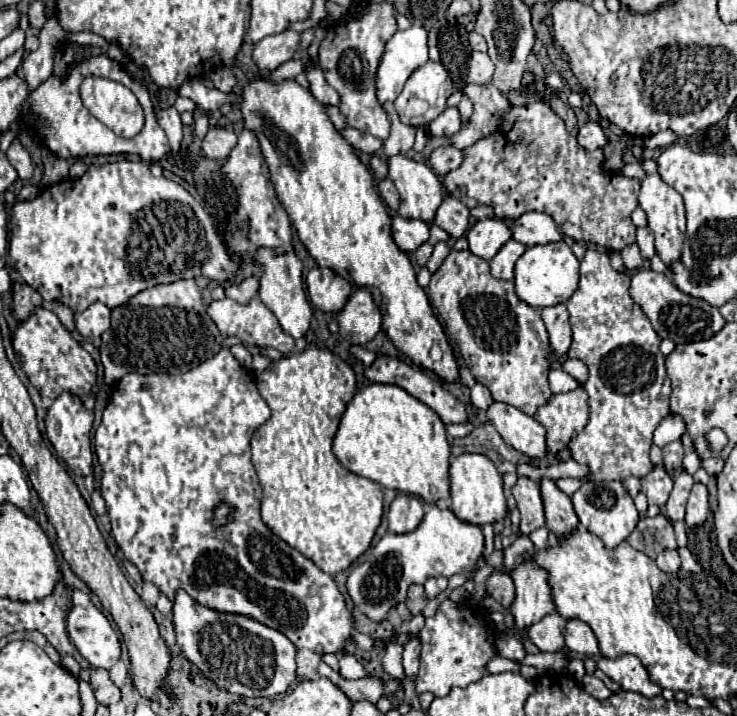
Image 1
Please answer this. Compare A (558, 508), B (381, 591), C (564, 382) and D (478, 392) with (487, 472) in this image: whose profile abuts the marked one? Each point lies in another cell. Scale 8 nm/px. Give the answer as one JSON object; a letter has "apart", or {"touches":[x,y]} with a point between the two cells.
{"A":"apart","B":{"touches":[461,519]},"C":"apart","D":"apart"}

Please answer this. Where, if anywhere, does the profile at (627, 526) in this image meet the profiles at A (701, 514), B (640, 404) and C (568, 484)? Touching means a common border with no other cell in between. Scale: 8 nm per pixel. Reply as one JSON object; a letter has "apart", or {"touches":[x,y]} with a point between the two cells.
{"A":"apart","B":{"touches":[603,480]},"C":{"touches":[577,489]}}

